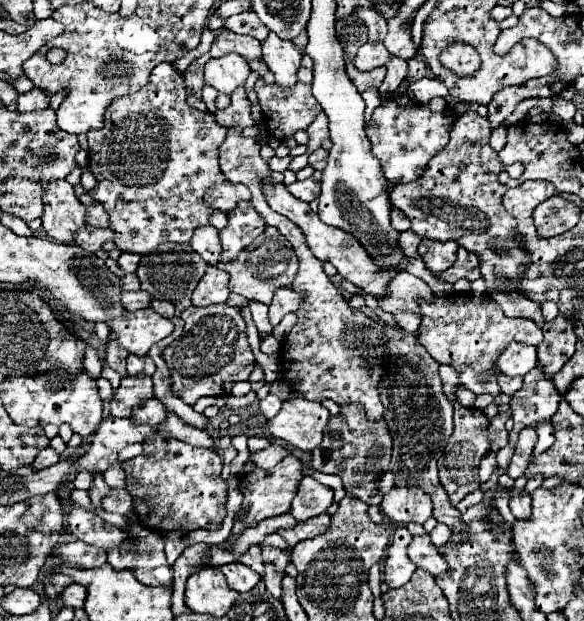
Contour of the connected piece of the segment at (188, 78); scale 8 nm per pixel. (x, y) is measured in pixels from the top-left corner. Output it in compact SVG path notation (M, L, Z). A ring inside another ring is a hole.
M204 53L202 57L194 59L188 67L188 71L184 73L184 81L186 81L186 101L190 107L200 109L202 111L202 85L204 85L204 65L210 59L210 53Z

